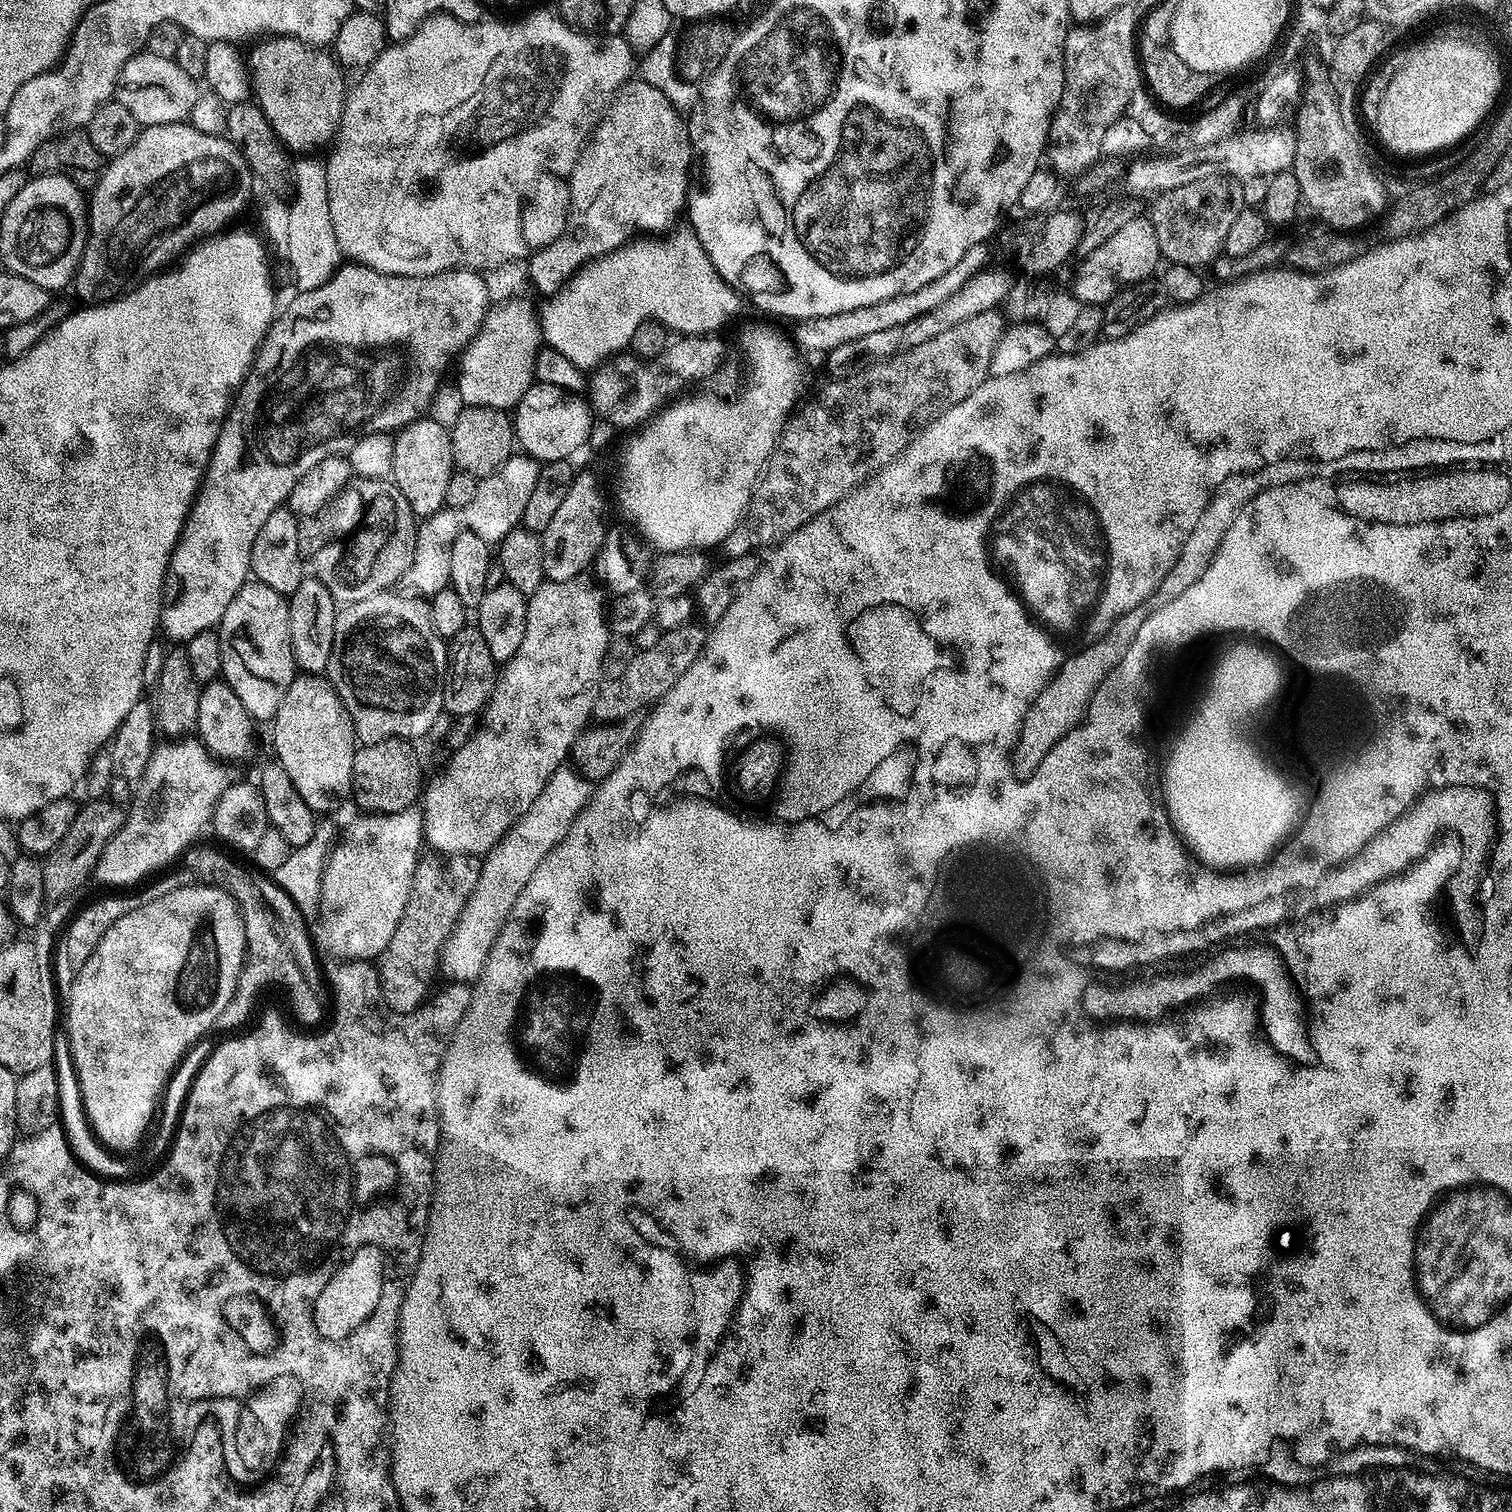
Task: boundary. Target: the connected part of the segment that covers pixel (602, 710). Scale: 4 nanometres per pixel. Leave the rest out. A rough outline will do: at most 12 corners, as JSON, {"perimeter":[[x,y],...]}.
{"perimeter":[[689,622],[637,651],[594,698],[601,725],[651,709],[694,666],[709,629]]}

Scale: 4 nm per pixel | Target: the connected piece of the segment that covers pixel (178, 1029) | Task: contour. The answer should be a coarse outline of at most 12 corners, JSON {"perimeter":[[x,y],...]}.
{"perimeter":[[211,882],[123,915],[66,1027],[100,1144],[145,1139],[243,968]]}

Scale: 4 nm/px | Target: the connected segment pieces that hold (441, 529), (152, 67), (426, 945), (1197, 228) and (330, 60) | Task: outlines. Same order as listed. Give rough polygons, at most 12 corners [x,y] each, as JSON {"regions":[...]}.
{"regions":[[[513,454],[474,502],[421,519],[402,596],[450,585],[462,531],[499,542],[521,527],[541,461]],[[136,53],[114,99],[142,126],[182,124],[202,91],[170,58]],[[424,854],[378,957],[389,1008],[429,999],[481,857]],[[1203,176],[1155,197],[1168,264],[1200,270],[1221,255],[1245,207],[1241,181]],[[272,34],[246,63],[289,153],[327,149],[350,91],[327,47]]]}

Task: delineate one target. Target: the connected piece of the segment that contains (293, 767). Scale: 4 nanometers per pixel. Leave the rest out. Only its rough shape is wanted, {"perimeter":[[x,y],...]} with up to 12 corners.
{"perimeter":[[297,675],[270,727],[312,812],[351,797],[358,741],[328,679]]}

